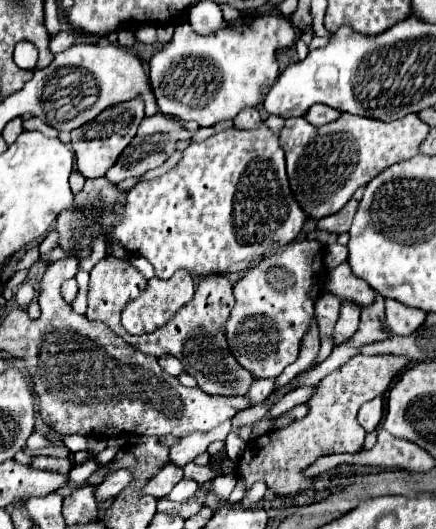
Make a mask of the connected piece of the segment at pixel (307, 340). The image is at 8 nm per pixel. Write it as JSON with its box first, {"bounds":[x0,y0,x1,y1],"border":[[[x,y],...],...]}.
{"bounds":[273,320,319,390],"border":[[[313,320],[311,328],[307,330],[307,336],[303,338],[303,344],[301,344],[301,352],[299,352],[299,358],[285,368],[285,372],[281,376],[275,378],[275,386],[273,390],[279,390],[283,386],[287,386],[287,382],[291,382],[299,372],[303,372],[315,358],[317,358],[317,352],[319,352],[319,330],[317,330],[317,322]]]}

